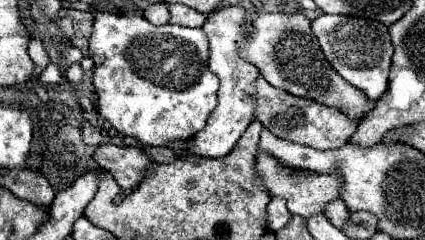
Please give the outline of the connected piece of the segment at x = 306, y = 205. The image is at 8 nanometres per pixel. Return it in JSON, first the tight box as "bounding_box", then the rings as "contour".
{"bounding_box":[257,150,341,218],"contour":[[[260,150],[257,153],[257,170],[263,180],[263,186],[271,192],[271,196],[281,196],[287,200],[287,208],[291,214],[299,214],[303,218],[309,218],[313,214],[321,214],[327,202],[339,198],[341,178],[335,174],[315,174],[315,172],[293,174],[293,172],[281,168],[273,156]]]}

